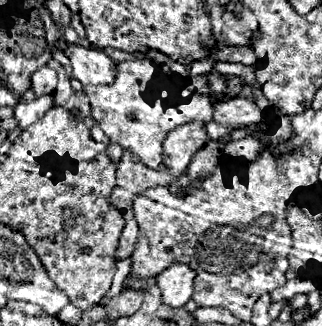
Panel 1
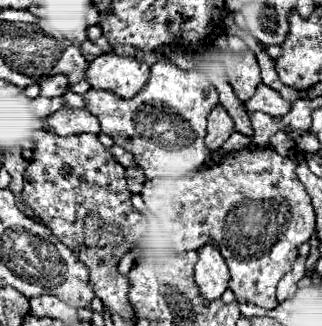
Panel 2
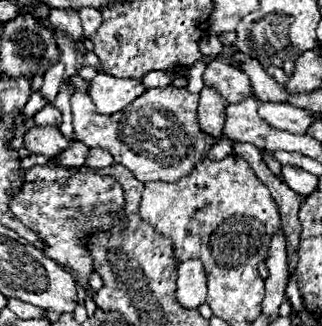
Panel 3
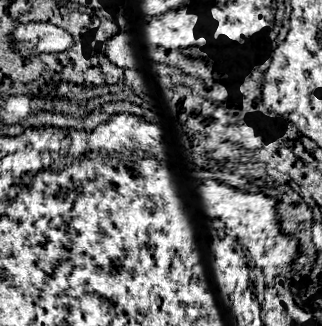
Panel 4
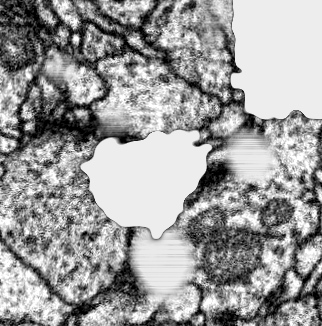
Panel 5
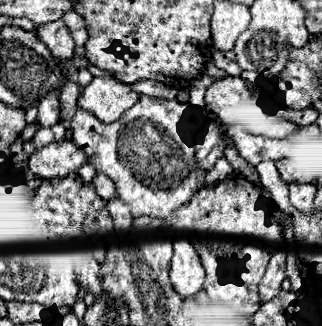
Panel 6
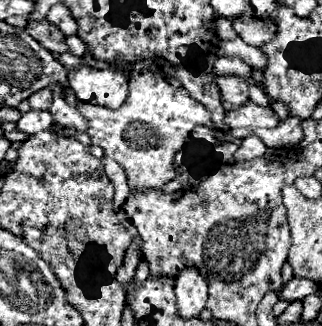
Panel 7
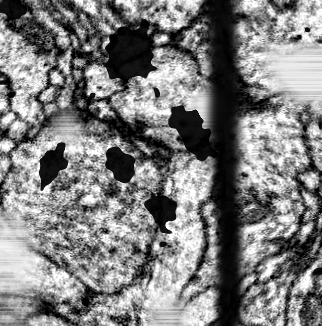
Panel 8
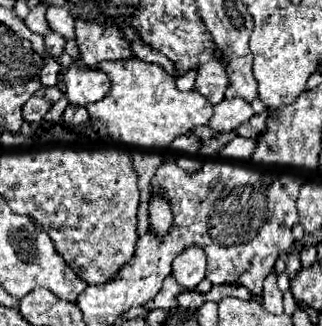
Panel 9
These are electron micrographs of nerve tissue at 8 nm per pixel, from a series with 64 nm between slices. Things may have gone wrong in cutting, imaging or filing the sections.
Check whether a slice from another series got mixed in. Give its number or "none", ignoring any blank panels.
4

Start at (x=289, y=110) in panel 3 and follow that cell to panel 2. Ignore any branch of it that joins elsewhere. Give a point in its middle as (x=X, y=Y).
(x=267, y=101)

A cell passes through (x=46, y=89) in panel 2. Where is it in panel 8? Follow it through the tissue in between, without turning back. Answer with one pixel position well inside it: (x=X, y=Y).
(x=49, y=95)

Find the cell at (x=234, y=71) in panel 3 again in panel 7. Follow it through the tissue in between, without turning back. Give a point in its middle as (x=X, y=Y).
(x=234, y=91)

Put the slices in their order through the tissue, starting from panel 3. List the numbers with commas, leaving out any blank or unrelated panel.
3, 6, 2, 7, 1, 9, 5, 8

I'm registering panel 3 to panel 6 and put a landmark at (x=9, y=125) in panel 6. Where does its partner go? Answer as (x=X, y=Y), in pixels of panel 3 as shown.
(x=6, y=102)

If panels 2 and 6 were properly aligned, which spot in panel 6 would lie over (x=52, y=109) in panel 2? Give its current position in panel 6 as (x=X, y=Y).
(x=48, y=143)

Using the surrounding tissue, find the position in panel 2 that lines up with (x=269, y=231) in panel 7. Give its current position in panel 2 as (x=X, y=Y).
(x=294, y=214)

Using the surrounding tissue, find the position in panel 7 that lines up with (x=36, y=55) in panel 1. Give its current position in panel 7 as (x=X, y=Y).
(x=29, y=80)

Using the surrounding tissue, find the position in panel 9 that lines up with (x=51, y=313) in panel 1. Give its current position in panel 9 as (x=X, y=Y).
(x=71, y=302)

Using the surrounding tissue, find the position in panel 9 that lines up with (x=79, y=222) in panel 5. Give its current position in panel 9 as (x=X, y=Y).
(x=84, y=195)

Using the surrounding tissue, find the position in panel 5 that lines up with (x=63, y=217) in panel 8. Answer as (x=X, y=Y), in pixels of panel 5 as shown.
(x=46, y=215)

